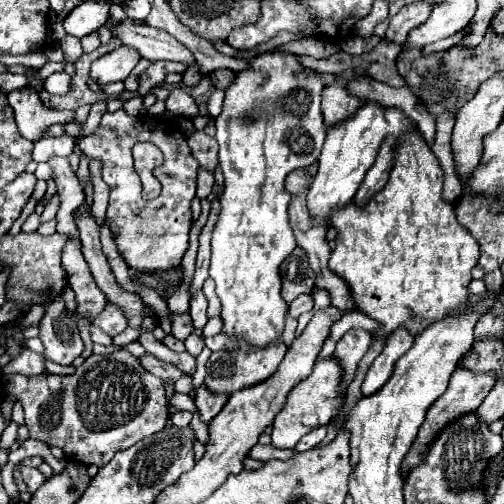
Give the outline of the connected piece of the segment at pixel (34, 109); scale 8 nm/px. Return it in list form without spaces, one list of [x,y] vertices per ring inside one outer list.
[[[20,88],[20,90],[8,92],[8,104],[14,108],[20,134],[30,142],[42,140],[46,130],[52,124],[70,122],[75,119],[75,112],[70,110],[46,108],[40,96],[32,88]]]

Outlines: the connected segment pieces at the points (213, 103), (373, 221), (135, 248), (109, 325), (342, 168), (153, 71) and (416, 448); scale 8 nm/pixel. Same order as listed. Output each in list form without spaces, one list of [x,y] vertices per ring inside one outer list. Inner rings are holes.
[[[212,90],[212,96],[208,98],[208,115],[216,118],[222,111],[222,90]]]
[[[412,126],[410,130],[406,130],[406,132],[398,138],[398,144],[396,144],[396,150],[394,150],[394,166],[392,166],[390,180],[388,180],[388,184],[386,184],[386,188],[382,188],[380,192],[376,192],[376,194],[372,196],[372,200],[368,200],[366,206],[356,206],[356,204],[352,202],[352,204],[348,204],[348,208],[344,208],[344,212],[332,212],[332,228],[336,228],[338,236],[336,236],[336,250],[332,252],[328,266],[330,266],[330,270],[332,270],[334,274],[342,276],[342,278],[348,282],[348,286],[350,286],[350,290],[352,290],[352,296],[354,296],[354,302],[358,304],[358,308],[360,308],[366,316],[370,316],[370,318],[374,318],[374,320],[378,320],[378,322],[382,324],[382,330],[374,332],[376,338],[388,338],[388,334],[394,332],[394,330],[400,328],[400,326],[408,328],[412,334],[420,334],[428,324],[432,324],[432,322],[436,322],[436,320],[442,320],[442,318],[450,316],[456,308],[462,308],[464,304],[468,304],[468,282],[472,280],[472,274],[470,274],[470,272],[472,272],[472,268],[476,266],[476,262],[478,262],[478,258],[480,258],[480,246],[478,246],[478,242],[470,236],[470,232],[458,224],[456,212],[454,212],[454,204],[452,204],[452,202],[446,202],[446,200],[442,198],[442,186],[444,186],[444,172],[442,172],[442,168],[440,168],[440,162],[438,162],[438,158],[432,154],[430,146],[426,144],[426,140],[424,140],[422,134],[418,132],[418,128]]]
[[[124,110],[106,112],[100,126],[80,140],[80,150],[98,150],[102,162],[102,180],[110,186],[110,204],[106,212],[106,224],[114,234],[114,242],[124,262],[136,272],[166,272],[180,268],[182,256],[188,250],[188,234],[192,228],[190,202],[196,194],[198,160],[188,148],[184,132],[176,124],[162,124],[170,118],[132,118]],[[136,142],[152,142],[164,154],[164,164],[158,168],[158,180],[162,192],[154,200],[142,198],[142,184],[132,164],[132,146]]]
[[[106,302],[106,308],[100,312],[100,316],[94,318],[92,324],[102,328],[108,336],[116,336],[128,328],[128,318],[124,312],[120,312],[120,308],[116,308],[116,304]]]
[[[366,102],[352,118],[328,130],[322,154],[318,158],[318,174],[308,192],[308,208],[314,222],[330,226],[330,212],[344,208],[354,198],[366,170],[376,160],[378,148],[386,136],[386,128],[388,124],[384,120],[384,108],[376,102]]]
[[[154,62],[142,76],[140,76],[140,88],[138,88],[138,94],[136,96],[146,96],[156,84],[160,84],[164,80],[166,74],[170,72],[184,72],[184,64],[178,64],[178,62]]]
[[[458,366],[458,368],[454,370],[446,392],[430,406],[430,410],[428,410],[428,414],[426,414],[426,420],[424,420],[424,424],[420,426],[418,436],[416,436],[412,448],[410,448],[408,454],[404,456],[404,464],[400,466],[402,478],[406,478],[406,474],[408,474],[410,470],[414,470],[416,466],[422,464],[422,460],[424,460],[424,456],[426,456],[426,452],[428,452],[428,446],[430,446],[432,440],[438,436],[438,432],[442,432],[442,428],[444,428],[446,424],[450,424],[452,420],[458,420],[460,416],[466,416],[466,414],[474,412],[474,410],[482,404],[482,400],[488,396],[488,392],[494,388],[494,384],[496,384],[494,374],[474,374],[474,372],[464,370],[462,366]]]

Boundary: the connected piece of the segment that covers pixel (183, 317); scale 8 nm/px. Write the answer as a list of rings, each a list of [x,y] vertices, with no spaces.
[[[188,312],[184,314],[170,314],[170,322],[172,322],[172,336],[176,336],[178,340],[186,340],[192,332],[194,332],[194,326],[192,326],[192,318]]]

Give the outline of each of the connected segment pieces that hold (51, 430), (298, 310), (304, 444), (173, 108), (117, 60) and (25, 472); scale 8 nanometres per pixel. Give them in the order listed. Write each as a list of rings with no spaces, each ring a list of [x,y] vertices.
[[[114,350],[112,354],[92,354],[84,360],[80,368],[72,376],[56,376],[56,374],[40,374],[34,378],[26,376],[4,376],[5,400],[18,399],[24,408],[26,426],[30,430],[30,438],[36,438],[48,446],[58,446],[70,460],[82,464],[96,464],[102,468],[112,460],[112,456],[142,438],[158,432],[166,426],[168,420],[168,400],[164,382],[152,376],[142,368],[138,358],[134,358],[128,350]]]
[[[304,294],[304,296],[298,296],[296,300],[292,300],[288,312],[290,312],[292,318],[298,318],[300,314],[310,312],[310,310],[312,310],[312,296],[310,294]]]
[[[326,426],[322,428],[314,428],[310,434],[306,434],[298,444],[296,444],[296,452],[304,452],[304,450],[310,450],[310,448],[316,448],[326,436]]]
[[[174,88],[166,100],[166,112],[172,114],[174,118],[196,118],[198,116],[198,106],[194,102],[194,98],[190,94],[186,94],[186,90],[182,88]]]
[[[120,46],[116,50],[100,56],[96,62],[92,62],[90,76],[98,84],[126,80],[126,76],[134,70],[138,60],[140,60],[140,52],[136,52],[136,48]]]
[[[20,468],[20,474],[22,474],[22,480],[26,482],[30,494],[34,494],[46,482],[46,476],[38,468]]]

